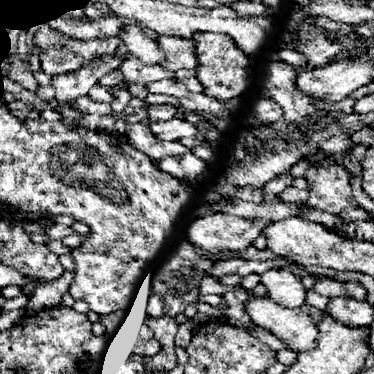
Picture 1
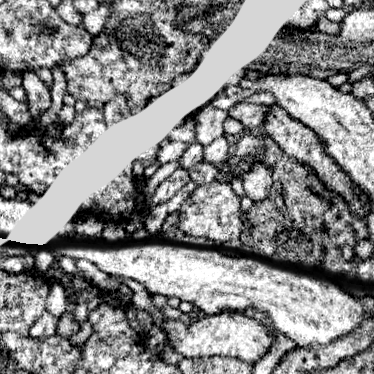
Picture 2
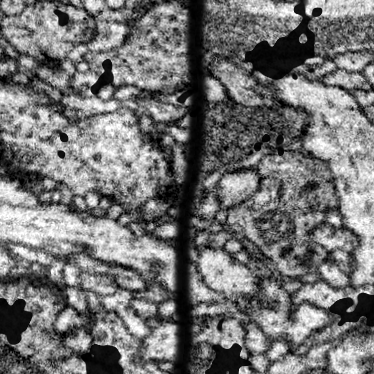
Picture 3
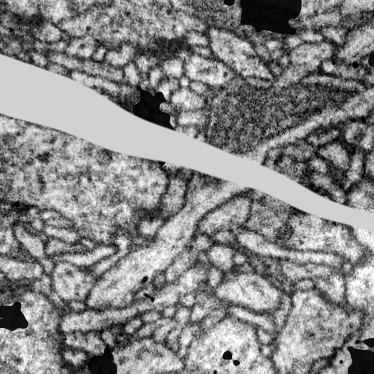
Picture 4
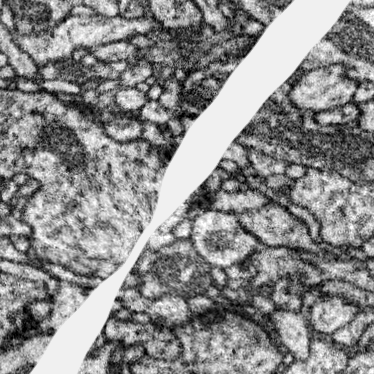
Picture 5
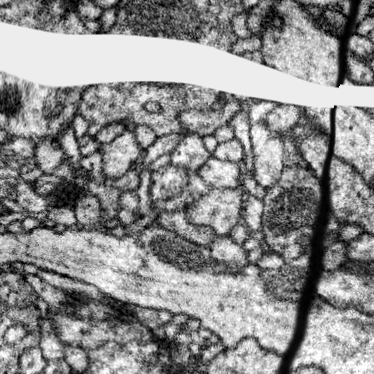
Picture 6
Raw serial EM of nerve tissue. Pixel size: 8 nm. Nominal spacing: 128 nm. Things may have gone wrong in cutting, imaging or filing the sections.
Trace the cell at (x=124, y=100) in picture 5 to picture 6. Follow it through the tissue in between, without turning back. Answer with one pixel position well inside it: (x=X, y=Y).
(x=232, y=151)

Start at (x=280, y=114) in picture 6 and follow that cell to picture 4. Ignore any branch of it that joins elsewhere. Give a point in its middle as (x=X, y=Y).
(x=206, y=70)

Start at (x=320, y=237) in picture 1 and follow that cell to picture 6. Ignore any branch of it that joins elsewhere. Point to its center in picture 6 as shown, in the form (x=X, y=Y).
(x=369, y=248)

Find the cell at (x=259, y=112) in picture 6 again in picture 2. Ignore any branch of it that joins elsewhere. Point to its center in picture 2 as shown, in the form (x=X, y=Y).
(x=233, y=127)

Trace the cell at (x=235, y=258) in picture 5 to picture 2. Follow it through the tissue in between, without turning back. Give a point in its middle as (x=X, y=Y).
(x=257, y=185)

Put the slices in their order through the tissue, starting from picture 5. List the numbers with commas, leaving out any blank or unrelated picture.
5, 1, 4, 3, 2, 6

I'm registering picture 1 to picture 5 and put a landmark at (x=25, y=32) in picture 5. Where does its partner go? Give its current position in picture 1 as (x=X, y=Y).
(x=39, y=63)

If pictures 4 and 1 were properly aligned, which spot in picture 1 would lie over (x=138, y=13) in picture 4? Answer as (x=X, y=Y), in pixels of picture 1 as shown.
(x=137, y=58)

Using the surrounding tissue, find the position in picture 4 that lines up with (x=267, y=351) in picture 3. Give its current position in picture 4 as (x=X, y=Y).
(x=278, y=356)

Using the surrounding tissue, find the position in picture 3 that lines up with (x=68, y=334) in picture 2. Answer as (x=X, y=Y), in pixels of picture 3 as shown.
(x=77, y=344)

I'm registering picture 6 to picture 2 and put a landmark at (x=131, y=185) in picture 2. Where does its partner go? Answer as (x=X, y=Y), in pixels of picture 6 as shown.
(x=123, y=175)

